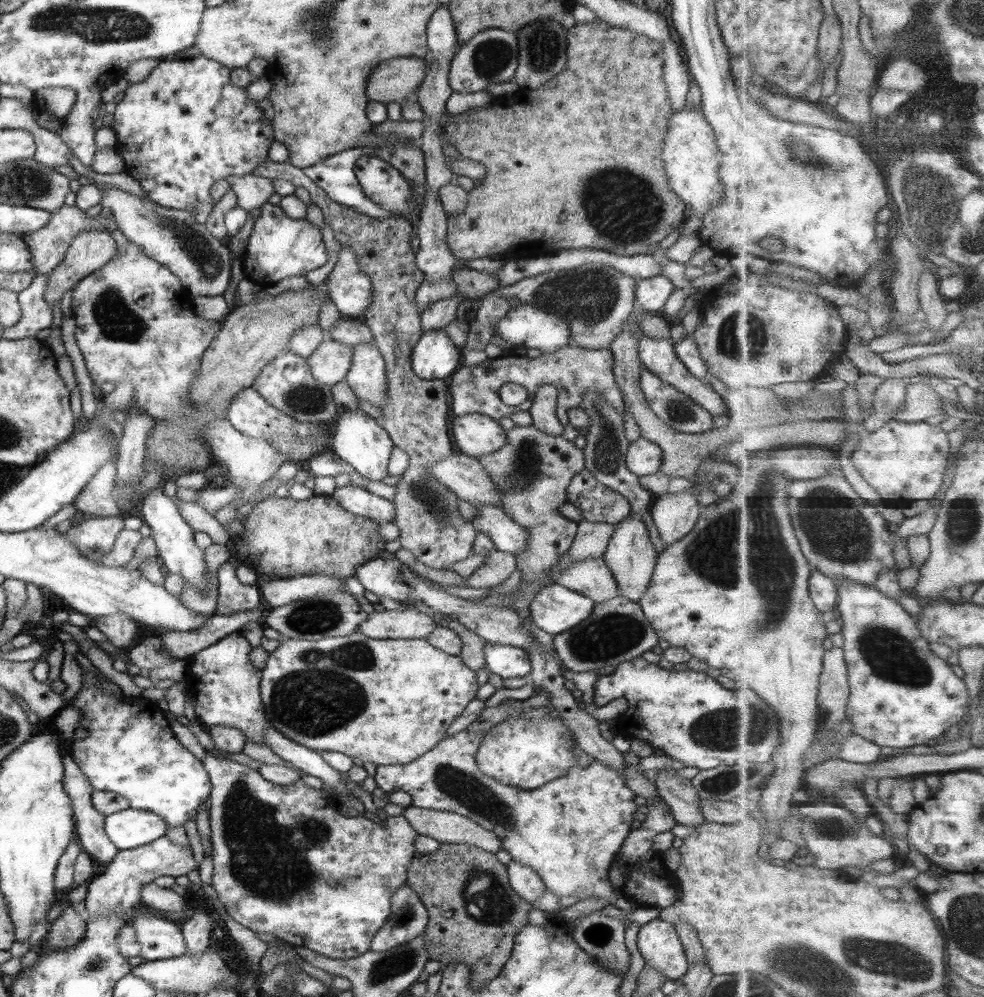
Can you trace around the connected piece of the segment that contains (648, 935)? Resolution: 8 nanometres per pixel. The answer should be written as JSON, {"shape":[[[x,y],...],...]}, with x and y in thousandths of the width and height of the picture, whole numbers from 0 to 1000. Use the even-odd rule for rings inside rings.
{"shape":[[[665,922],[653,927],[647,950],[655,965],[680,983],[688,984],[700,972],[700,965],[686,928]]]}

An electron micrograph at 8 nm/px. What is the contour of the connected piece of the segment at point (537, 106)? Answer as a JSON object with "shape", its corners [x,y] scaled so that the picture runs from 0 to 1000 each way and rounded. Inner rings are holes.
{"shape":[[[607,19],[604,22],[589,24],[585,23],[582,27],[576,29],[576,65],[574,69],[566,74],[562,80],[559,80],[553,84],[553,86],[545,89],[537,89],[533,88],[535,91],[535,96],[522,96],[518,100],[513,99],[505,99],[499,101],[494,107],[484,107],[482,109],[478,109],[478,111],[474,113],[470,113],[467,115],[461,116],[460,122],[453,123],[453,127],[448,128],[449,131],[453,132],[453,136],[455,136],[455,140],[457,140],[457,145],[460,145],[465,152],[467,152],[471,158],[486,162],[490,164],[492,169],[494,169],[494,178],[490,181],[489,187],[484,187],[480,191],[477,192],[477,200],[475,203],[475,208],[465,216],[465,217],[455,217],[455,227],[453,230],[453,243],[455,245],[456,251],[459,253],[459,256],[463,259],[467,259],[470,261],[480,261],[484,259],[492,259],[492,258],[500,258],[500,255],[510,256],[510,254],[518,253],[518,251],[522,251],[522,249],[537,249],[537,255],[541,255],[541,253],[545,253],[545,255],[553,255],[553,251],[589,251],[589,250],[607,250],[612,252],[617,252],[620,254],[625,254],[630,257],[647,257],[647,255],[659,256],[664,254],[668,249],[670,249],[671,242],[675,241],[686,231],[686,229],[693,229],[698,220],[698,210],[696,205],[691,201],[691,198],[682,191],[681,183],[679,183],[679,177],[677,173],[675,173],[675,162],[671,160],[671,156],[673,155],[673,143],[675,143],[675,137],[679,135],[679,122],[680,119],[686,114],[685,108],[682,106],[682,101],[680,100],[680,94],[678,91],[677,83],[674,79],[674,46],[673,43],[667,42],[653,34],[648,32],[642,32],[638,29],[626,28],[625,25],[619,25],[611,20]],[[514,103],[522,104],[528,108],[528,110],[524,110],[528,116],[533,116],[535,120],[539,120],[539,122],[535,122],[535,130],[539,132],[537,134],[537,138],[533,138],[533,122],[516,122],[514,120]]]}

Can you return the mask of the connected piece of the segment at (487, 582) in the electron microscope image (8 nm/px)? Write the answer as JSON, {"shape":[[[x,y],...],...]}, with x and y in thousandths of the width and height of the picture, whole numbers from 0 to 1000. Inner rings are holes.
{"shape":[[[502,551],[497,553],[492,565],[477,580],[474,580],[472,586],[482,590],[500,591],[514,583],[524,569],[524,557]]]}

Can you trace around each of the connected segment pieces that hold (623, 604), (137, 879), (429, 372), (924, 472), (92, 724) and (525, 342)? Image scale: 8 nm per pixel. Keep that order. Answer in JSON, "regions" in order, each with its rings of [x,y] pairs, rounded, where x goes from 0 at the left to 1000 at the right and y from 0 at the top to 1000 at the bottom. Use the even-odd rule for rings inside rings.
{"regions":[[[[630,598],[605,605],[602,616],[596,622],[562,639],[561,649],[567,656],[567,662],[583,674],[598,674],[613,668],[626,668],[642,663],[644,660],[651,659],[654,654],[662,653],[671,642],[650,608]]],[[[171,838],[165,839],[161,843],[141,849],[140,851],[123,853],[103,877],[99,876],[89,889],[87,900],[87,913],[90,921],[96,918],[109,918],[110,916],[123,916],[125,913],[137,913],[142,910],[143,891],[155,885],[162,879],[190,878],[199,871],[199,863],[193,850],[186,850],[173,844]]],[[[450,330],[430,332],[419,350],[417,365],[430,381],[454,382],[467,367],[470,352]]],[[[909,420],[892,433],[878,436],[867,453],[866,461],[876,477],[890,489],[896,502],[915,502],[915,499],[925,503],[947,502],[952,499],[955,489],[960,485],[959,479],[965,467],[968,447],[964,433],[960,433],[955,425],[947,426],[940,422],[919,423]]],[[[84,673],[84,681],[83,681],[83,690],[78,694],[78,699],[71,703],[71,708],[80,710],[82,714],[82,722],[80,723],[80,728],[77,731],[86,731],[88,733],[88,739],[85,741],[71,741],[71,745],[73,744],[73,760],[79,765],[81,772],[88,778],[90,785],[97,790],[97,792],[103,793],[112,793],[117,794],[120,797],[124,797],[126,800],[130,801],[131,809],[133,811],[146,811],[150,814],[159,815],[160,817],[166,818],[171,825],[171,830],[186,826],[191,822],[191,820],[199,821],[200,814],[203,810],[203,806],[211,800],[214,795],[214,784],[212,781],[212,776],[208,771],[207,765],[199,760],[192,752],[189,752],[183,743],[179,740],[179,737],[175,735],[173,730],[173,724],[170,722],[169,715],[163,710],[161,704],[151,703],[147,701],[144,697],[138,699],[130,699],[124,695],[123,699],[112,699],[112,697],[108,697],[104,695],[104,693],[100,692],[98,689],[98,684],[100,681],[96,675],[91,675],[91,673]]],[[[529,305],[522,310],[519,308],[512,319],[505,321],[503,325],[503,336],[509,337],[515,341],[518,347],[528,347],[538,349],[547,349],[552,354],[565,353],[575,347],[582,347],[580,341],[580,331],[575,321],[564,315],[549,311],[541,305]]]]}

